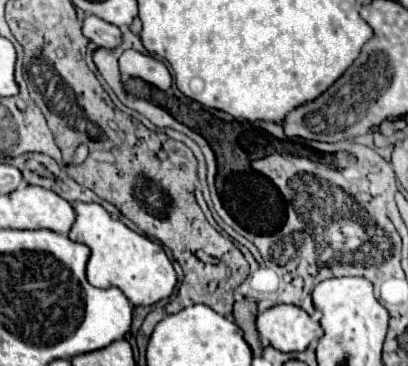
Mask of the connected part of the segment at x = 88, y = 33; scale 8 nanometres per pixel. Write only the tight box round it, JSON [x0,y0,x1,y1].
[83,16,121,48]

